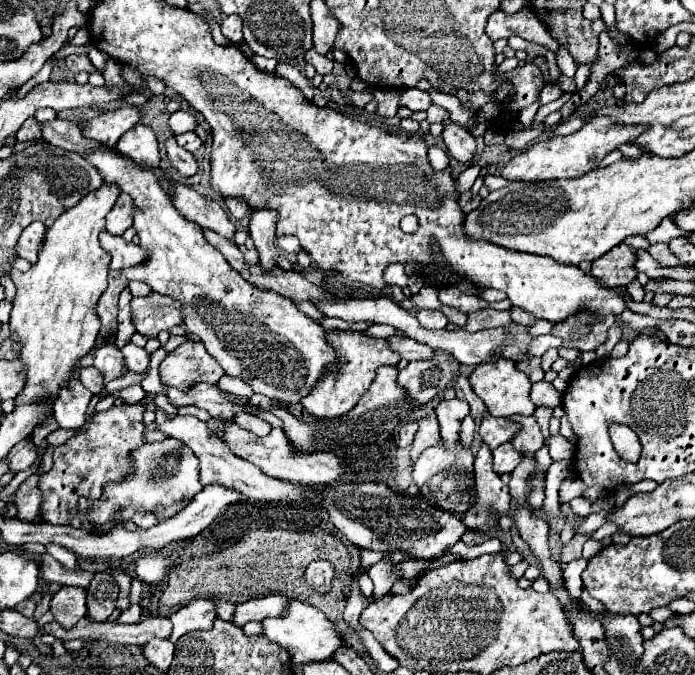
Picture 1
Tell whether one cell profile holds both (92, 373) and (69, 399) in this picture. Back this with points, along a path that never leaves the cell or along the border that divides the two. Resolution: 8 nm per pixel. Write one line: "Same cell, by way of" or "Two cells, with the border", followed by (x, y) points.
Two cells, with the border (76, 378), (80, 380), (80, 382), (82, 382), (82, 384), (85, 386), (85, 389), (89, 390), (89, 393), (95, 394)

